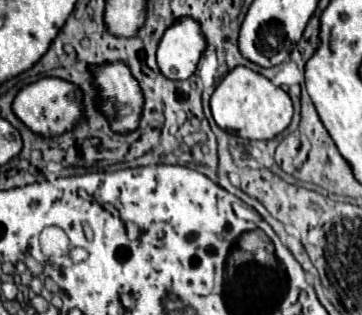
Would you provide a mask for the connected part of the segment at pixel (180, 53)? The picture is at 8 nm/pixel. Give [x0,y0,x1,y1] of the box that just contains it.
[158,18,206,80]

